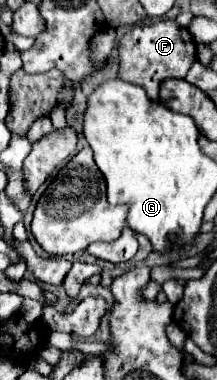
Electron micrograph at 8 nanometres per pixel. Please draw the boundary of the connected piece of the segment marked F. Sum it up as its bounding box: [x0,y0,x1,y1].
[120,20,196,100]

